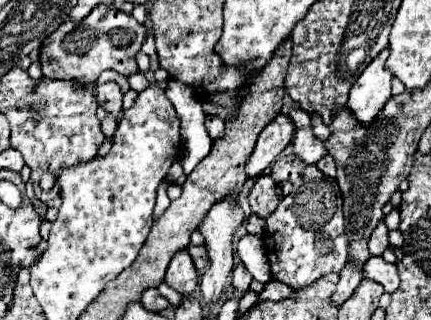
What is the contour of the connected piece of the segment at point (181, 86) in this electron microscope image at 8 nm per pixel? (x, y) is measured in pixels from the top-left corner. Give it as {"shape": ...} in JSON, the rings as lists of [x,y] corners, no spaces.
{"shape":[[[170,79],[166,95],[182,121],[180,163],[188,175],[212,149],[212,139],[204,125],[206,115],[202,111],[202,103],[198,103],[196,91],[190,85],[178,79]]]}

